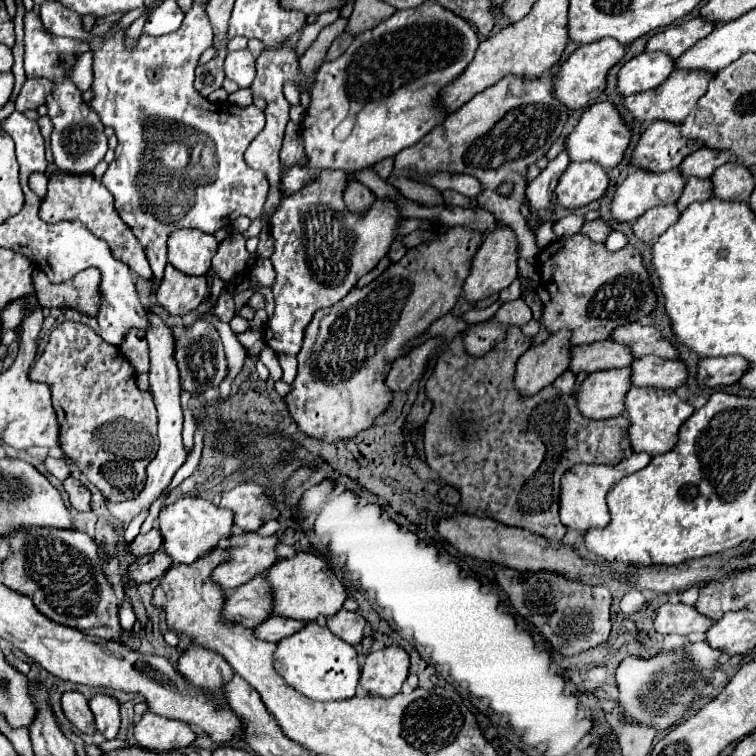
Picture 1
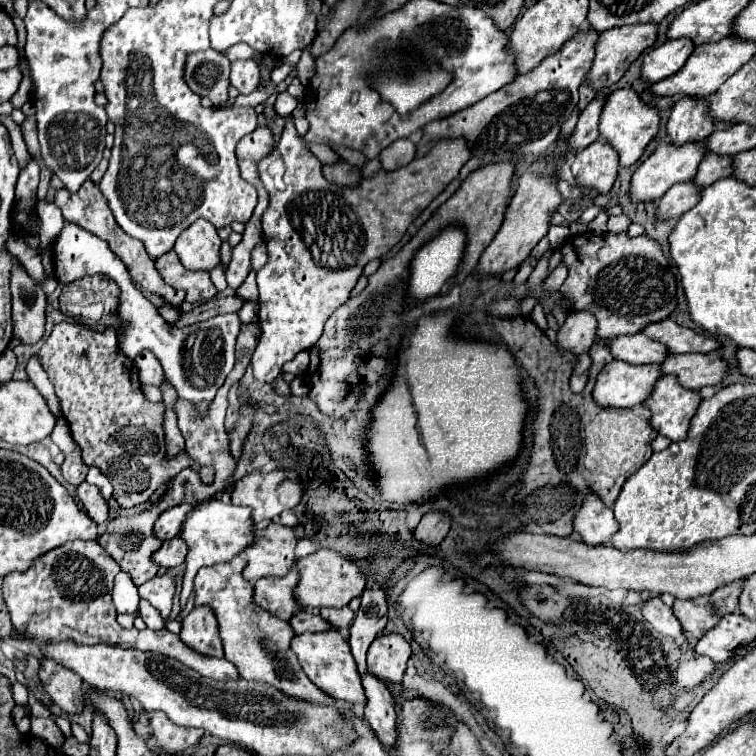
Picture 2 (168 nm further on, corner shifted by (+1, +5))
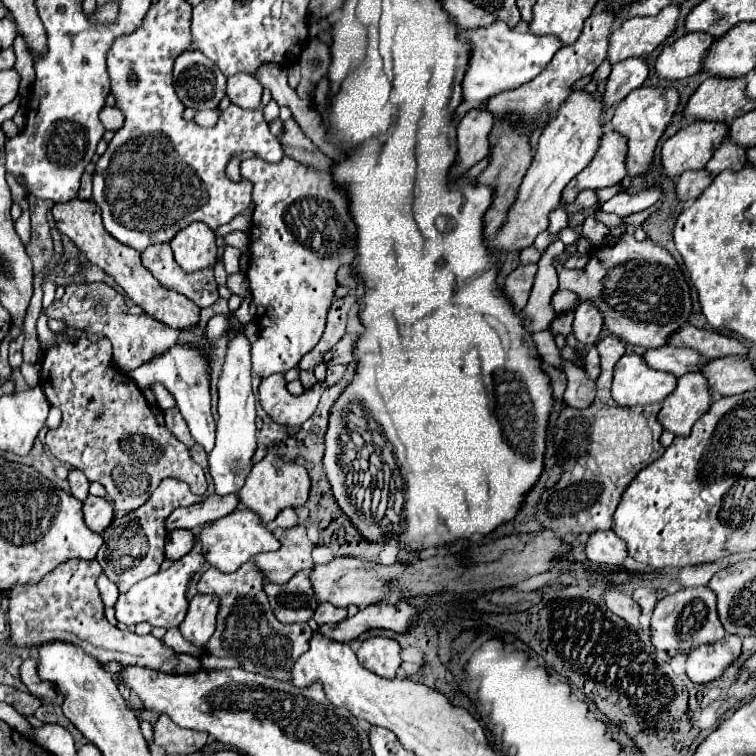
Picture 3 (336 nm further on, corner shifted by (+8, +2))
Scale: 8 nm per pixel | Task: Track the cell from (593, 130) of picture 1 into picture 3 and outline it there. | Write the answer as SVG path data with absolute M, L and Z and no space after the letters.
M646 86L632 90L624 100L616 104L614 114L610 118L610 126L628 140L628 154L626 154L628 176L638 176L648 170L656 150L656 142L660 140L668 122L672 120L676 106L678 106L678 92L674 88L646 88Z

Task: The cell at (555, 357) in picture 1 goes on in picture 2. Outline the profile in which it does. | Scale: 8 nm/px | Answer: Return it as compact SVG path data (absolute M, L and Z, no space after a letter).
M571 311L557 333L559 349L573 351L577 355L587 353L597 337L595 317L587 311Z

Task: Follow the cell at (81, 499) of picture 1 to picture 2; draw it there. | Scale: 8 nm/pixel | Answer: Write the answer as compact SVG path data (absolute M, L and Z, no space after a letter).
M83 483L77 487L77 497L81 499L87 515L97 523L97 525L103 525L107 523L109 519L109 505L107 501L103 499L101 491L95 487L95 485L89 485L89 483Z

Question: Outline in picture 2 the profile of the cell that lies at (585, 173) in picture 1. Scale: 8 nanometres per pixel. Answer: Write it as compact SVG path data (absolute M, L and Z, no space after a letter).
M599 139L577 153L571 165L571 171L581 187L595 187L601 193L609 193L617 179L617 169L619 155L605 139Z

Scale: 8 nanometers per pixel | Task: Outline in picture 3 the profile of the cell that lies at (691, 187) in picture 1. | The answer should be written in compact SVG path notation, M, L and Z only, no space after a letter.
M724 140L724 142L716 148L716 152L712 154L712 158L708 160L706 170L708 170L712 176L716 176L718 172L728 170L728 168L730 168L730 170L740 170L740 168L744 168L744 164L746 164L744 154L746 154L746 148L744 148L744 146L732 146L732 142Z

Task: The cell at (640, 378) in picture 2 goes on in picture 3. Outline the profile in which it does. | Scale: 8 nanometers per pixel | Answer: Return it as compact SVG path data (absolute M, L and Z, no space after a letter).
M624 354L612 376L612 400L618 406L644 406L662 402L662 398L676 386L676 376L660 372L642 360L638 354Z

